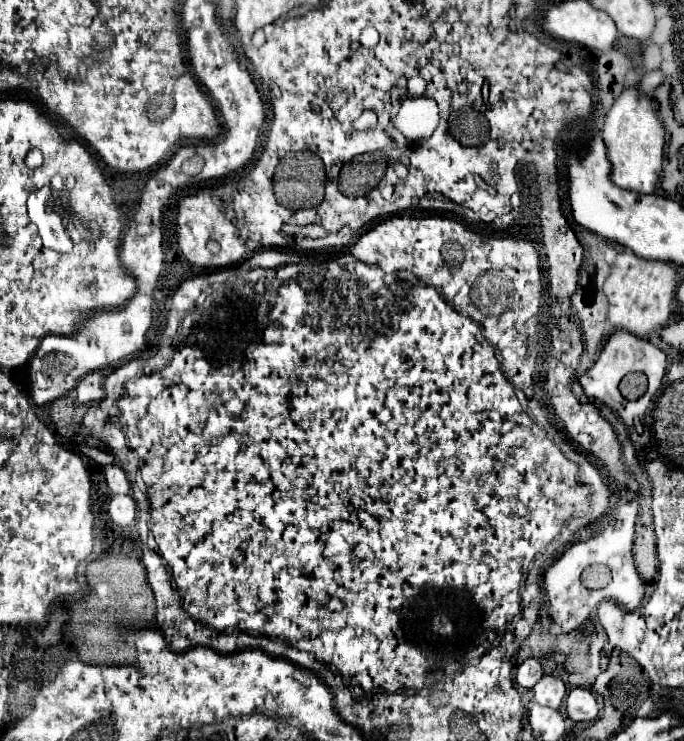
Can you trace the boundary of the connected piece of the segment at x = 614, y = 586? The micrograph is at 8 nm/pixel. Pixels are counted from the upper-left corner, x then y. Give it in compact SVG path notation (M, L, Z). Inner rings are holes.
M625 518L623 522L617 524L609 524L601 534L597 534L595 538L587 540L587 542L577 542L573 544L569 550L565 550L565 554L553 562L553 566L549 566L549 570L545 572L545 594L551 606L551 618L555 624L561 626L563 634L579 628L593 610L597 610L601 600L613 600L615 604L619 604L621 608L625 608L627 612L635 610L641 600L643 600L643 582L635 570L633 564L633 534L635 534L635 518ZM589 564L603 564L605 568L609 568L611 572L611 580L607 582L605 588L597 588L597 590L589 590L581 584L581 572L589 566Z

